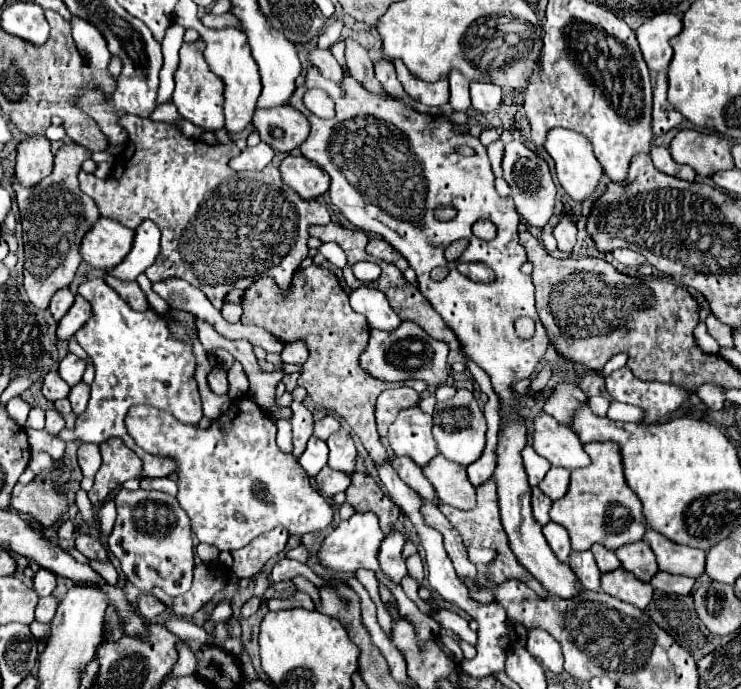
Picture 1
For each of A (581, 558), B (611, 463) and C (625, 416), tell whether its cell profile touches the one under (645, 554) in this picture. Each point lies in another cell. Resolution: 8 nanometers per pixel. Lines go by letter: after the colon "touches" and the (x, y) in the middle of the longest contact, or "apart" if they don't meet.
A: apart
B: touches (628, 544)
C: apart

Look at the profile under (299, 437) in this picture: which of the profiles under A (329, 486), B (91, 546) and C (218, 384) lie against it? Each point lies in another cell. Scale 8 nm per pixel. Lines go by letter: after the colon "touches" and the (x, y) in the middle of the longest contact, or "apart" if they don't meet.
A: apart
B: apart
C: apart

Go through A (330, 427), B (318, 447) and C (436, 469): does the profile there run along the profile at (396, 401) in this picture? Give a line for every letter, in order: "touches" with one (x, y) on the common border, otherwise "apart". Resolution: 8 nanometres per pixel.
A: apart
B: apart
C: apart

